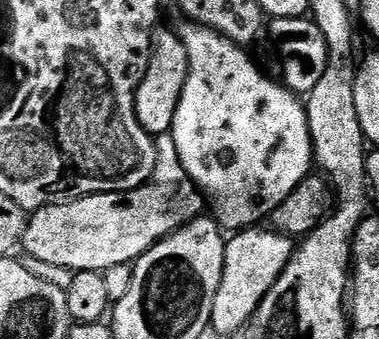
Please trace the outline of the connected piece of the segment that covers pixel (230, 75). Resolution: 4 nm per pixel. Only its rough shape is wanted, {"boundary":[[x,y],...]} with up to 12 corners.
{"boundary":[[192,20],[171,133],[225,231],[313,173],[308,111]]}

